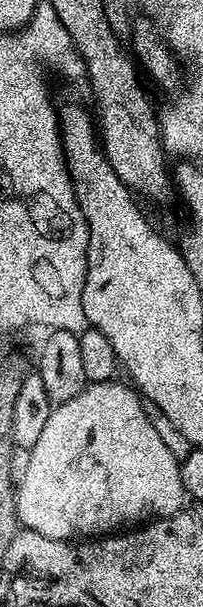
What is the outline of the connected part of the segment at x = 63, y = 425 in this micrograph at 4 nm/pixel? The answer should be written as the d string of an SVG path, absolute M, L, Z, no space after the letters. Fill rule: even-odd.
M113 378L89 383L74 398L61 400L51 409L46 426L43 427L42 434L38 437L38 442L31 448L26 476L22 478L16 489L16 519L27 531L37 532L46 538L69 542L76 542L81 538L103 538L117 530L127 529L129 526L143 525L149 517L175 516L185 507L186 497L182 486L180 461L174 458L174 454L170 454L166 442L162 442L162 438L158 438L158 430L154 430L152 416L139 391L127 383L119 384L118 381L119 379Z

